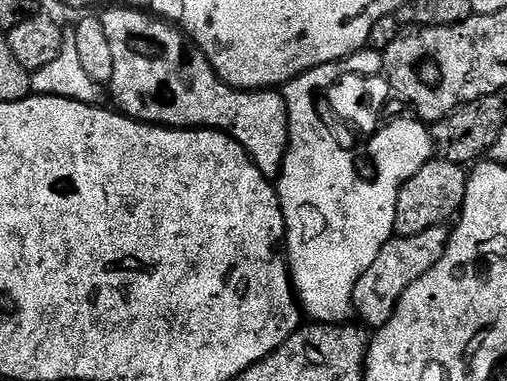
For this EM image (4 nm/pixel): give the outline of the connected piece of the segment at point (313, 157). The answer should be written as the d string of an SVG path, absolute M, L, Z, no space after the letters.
M366 48L360 49L358 53L354 53L351 57L346 57L344 61L334 61L328 65L322 65L316 69L311 69L308 73L302 73L297 79L293 79L288 85L282 86L281 92L285 103L287 104L287 118L289 119L289 143L287 144L287 154L283 160L283 170L280 171L277 178L277 192L279 194L279 202L283 208L283 222L287 228L285 234L285 256L287 259L287 268L291 270L291 284L295 291L298 304L301 306L302 312L307 313L312 322L322 323L324 325L338 325L347 323L352 320L353 310L353 287L357 287L357 279L361 275L365 275L365 271L369 271L377 259L377 255L381 255L381 247L385 247L385 243L391 240L395 233L395 216L397 215L397 195L401 191L401 187L409 179L413 179L413 175L417 175L417 171L421 171L421 167L425 167L425 163L429 163L433 159L433 146L431 143L431 130L424 122L416 119L414 116L408 115L402 124L388 130L383 137L378 138L371 145L371 153L367 153L367 157L351 157L351 153L343 153L343 149L337 148L335 141L331 141L331 136L327 130L323 129L323 125L319 125L319 117L315 117L315 109L312 104L312 98L316 90L322 87L323 83L328 82L330 77L343 73L345 71L381 71L383 69L383 53L378 49Z

